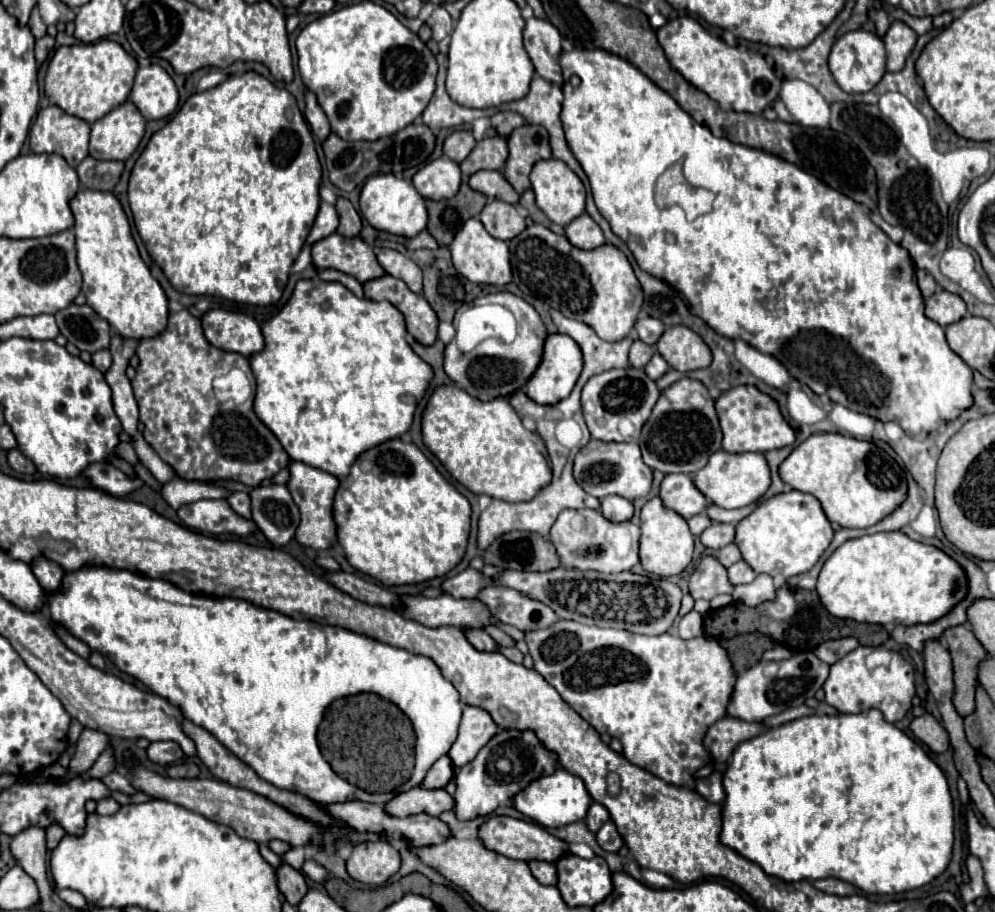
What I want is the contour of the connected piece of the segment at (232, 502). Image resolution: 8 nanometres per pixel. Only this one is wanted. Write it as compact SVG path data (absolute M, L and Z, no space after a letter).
M232 493L226 497L226 501L234 513L238 513L244 519L250 519L250 497L248 497L248 493Z

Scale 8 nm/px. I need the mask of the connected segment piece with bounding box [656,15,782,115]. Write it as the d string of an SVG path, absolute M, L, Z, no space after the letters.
M688 15L668 21L656 31L656 35L670 65L674 65L674 69L678 69L688 83L718 101L722 109L760 115L776 101L782 81L760 53L744 46L732 47L722 39L714 39L694 17Z

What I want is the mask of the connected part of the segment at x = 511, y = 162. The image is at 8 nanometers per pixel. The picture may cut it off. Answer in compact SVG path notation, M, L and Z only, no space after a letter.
M522 125L514 129L514 133L508 137L508 151L510 153L502 169L502 175L518 193L530 187L528 173L532 165L540 159L552 157L548 133L540 125Z

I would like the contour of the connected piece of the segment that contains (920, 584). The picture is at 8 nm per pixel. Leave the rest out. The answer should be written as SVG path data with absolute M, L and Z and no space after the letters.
M892 531L842 543L822 565L816 591L834 617L880 625L916 625L936 621L948 613L966 597L968 585L962 567L946 553Z

